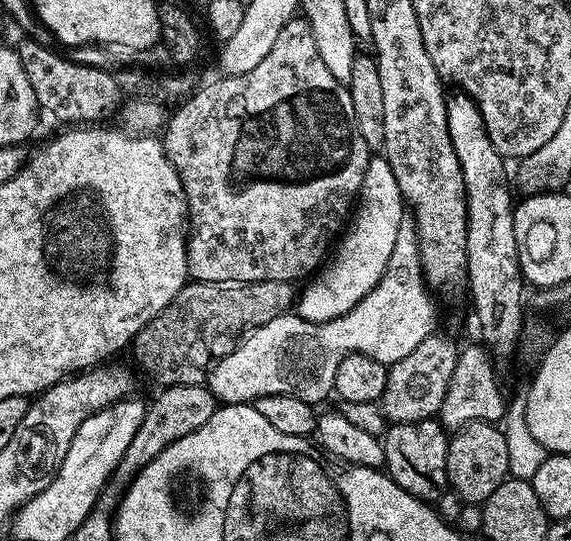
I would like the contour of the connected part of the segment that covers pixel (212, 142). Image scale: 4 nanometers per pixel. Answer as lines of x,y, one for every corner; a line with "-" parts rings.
305,17
290,19
288,25
280,29
280,37
276,37
276,45
272,45
268,57
264,57
264,61
260,61
256,69
251,69
249,73
218,77
215,83
210,83
207,87
199,86
178,109
171,119
169,116
165,120
160,138
168,161
172,161
184,185
186,204
190,210
186,236
189,278
194,281
221,283
255,283
265,279
289,283
302,278
305,280
311,273
317,272
323,266
332,244
339,238
340,232
351,218
352,208
358,198
358,190
364,181
364,173
370,164
372,152
368,145
364,145
364,137
356,125
350,88
336,77
332,77
328,65
324,65
320,58
320,49
316,49
316,37
312,37
312,25
308,25

